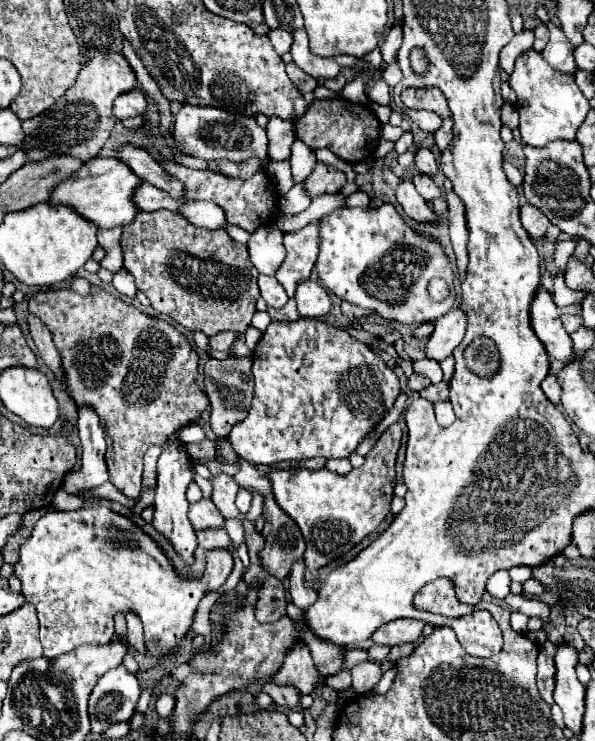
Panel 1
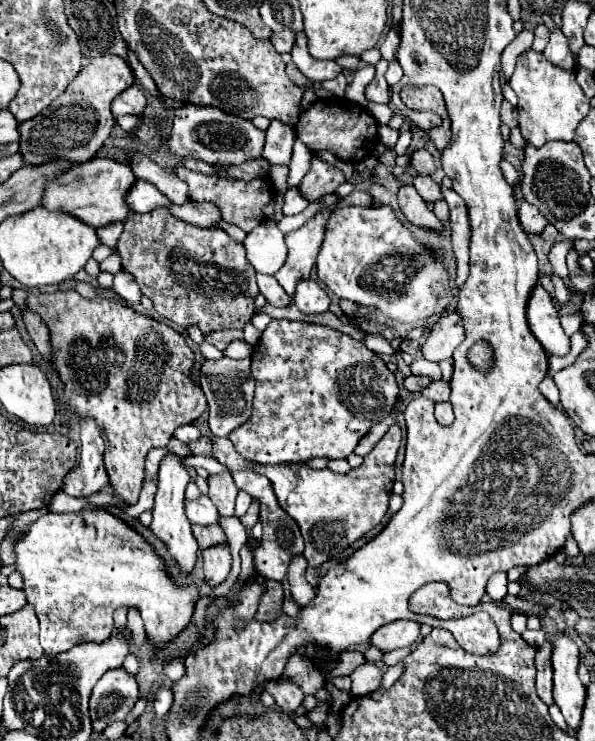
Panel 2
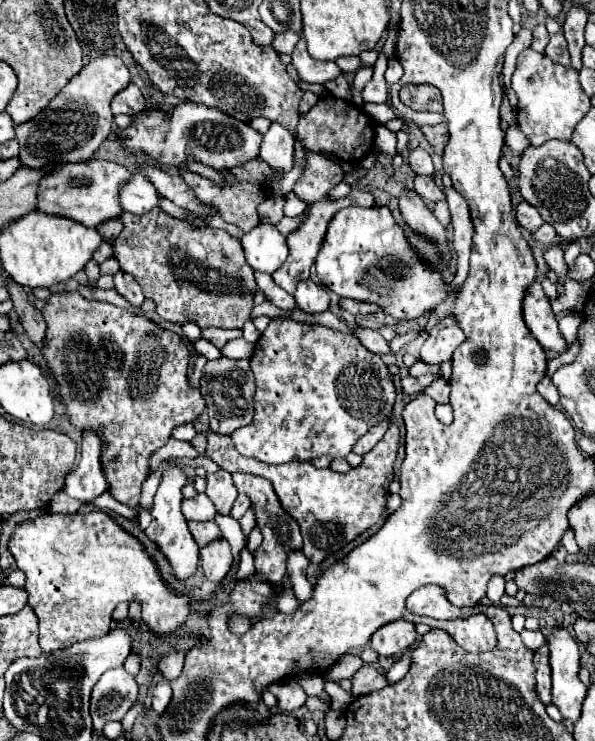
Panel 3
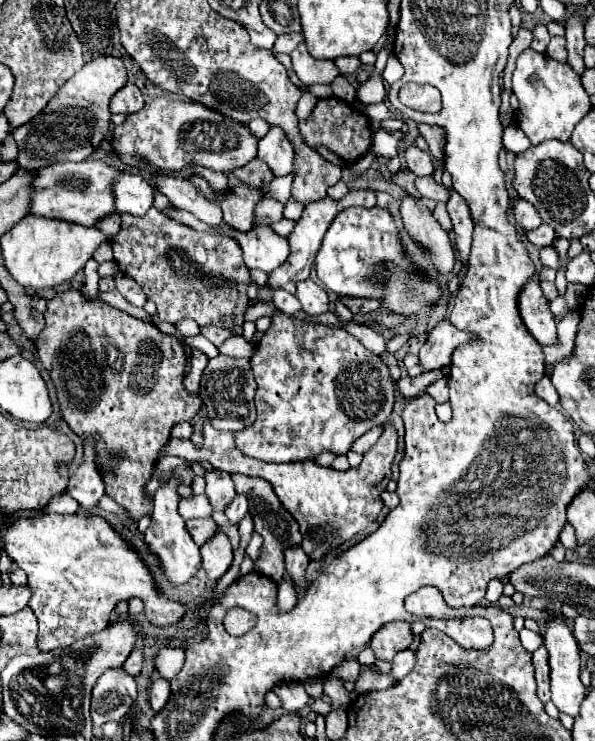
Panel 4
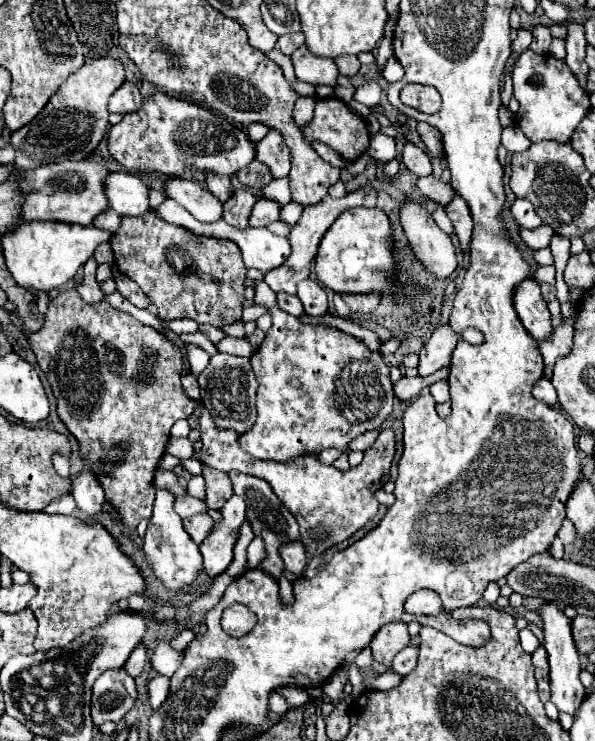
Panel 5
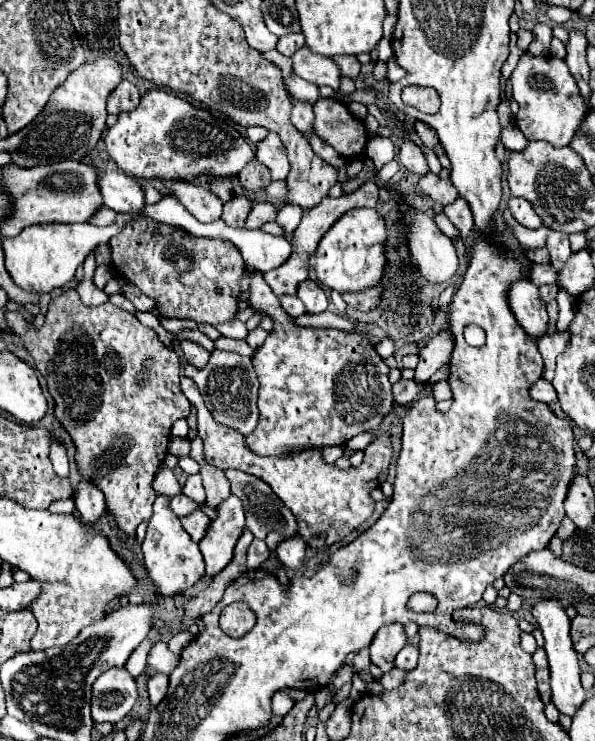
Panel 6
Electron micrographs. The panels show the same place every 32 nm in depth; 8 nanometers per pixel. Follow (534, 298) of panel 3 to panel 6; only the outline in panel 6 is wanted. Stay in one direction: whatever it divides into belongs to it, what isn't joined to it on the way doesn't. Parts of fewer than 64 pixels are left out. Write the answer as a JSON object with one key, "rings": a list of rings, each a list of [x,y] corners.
{"rings":[[[528,278],[512,284],[512,292],[508,292],[508,300],[512,304],[516,320],[520,326],[532,336],[542,338],[548,332],[548,312],[546,304],[540,300],[538,286],[532,284]]]}

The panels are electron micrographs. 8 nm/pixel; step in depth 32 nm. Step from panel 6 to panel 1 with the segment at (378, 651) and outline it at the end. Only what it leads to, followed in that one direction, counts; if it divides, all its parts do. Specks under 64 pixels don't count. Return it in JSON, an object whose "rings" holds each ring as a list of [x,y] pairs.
{"rings":[[[400,618],[392,620],[392,624],[384,624],[376,634],[372,634],[374,642],[378,644],[400,644],[400,642],[416,642],[422,636],[426,622],[422,620],[410,620],[410,618]]]}

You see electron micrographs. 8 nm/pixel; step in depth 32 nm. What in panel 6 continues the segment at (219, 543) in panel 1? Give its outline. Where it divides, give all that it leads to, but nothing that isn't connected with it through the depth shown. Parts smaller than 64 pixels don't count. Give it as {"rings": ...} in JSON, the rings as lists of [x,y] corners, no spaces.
{"rings":[[[192,512],[192,516],[182,518],[182,526],[192,536],[194,542],[200,542],[210,528],[210,518],[204,512]]]}

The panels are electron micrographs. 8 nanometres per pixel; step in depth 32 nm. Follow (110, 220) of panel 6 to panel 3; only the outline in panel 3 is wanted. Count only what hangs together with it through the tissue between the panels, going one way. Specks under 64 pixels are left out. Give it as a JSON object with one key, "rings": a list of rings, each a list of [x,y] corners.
{"rings":[[[112,220],[112,224],[100,224],[98,232],[104,238],[104,242],[114,244],[114,240],[118,238],[118,234],[122,232],[122,222],[120,220]]]}

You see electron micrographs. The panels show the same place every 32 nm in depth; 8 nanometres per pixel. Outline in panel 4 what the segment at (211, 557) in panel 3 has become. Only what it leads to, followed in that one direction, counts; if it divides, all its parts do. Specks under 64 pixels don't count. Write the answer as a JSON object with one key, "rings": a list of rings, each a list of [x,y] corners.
{"rings":[[[218,528],[216,536],[213,536],[200,548],[205,572],[210,580],[218,580],[226,574],[226,570],[232,564],[232,546],[227,535]]]}

